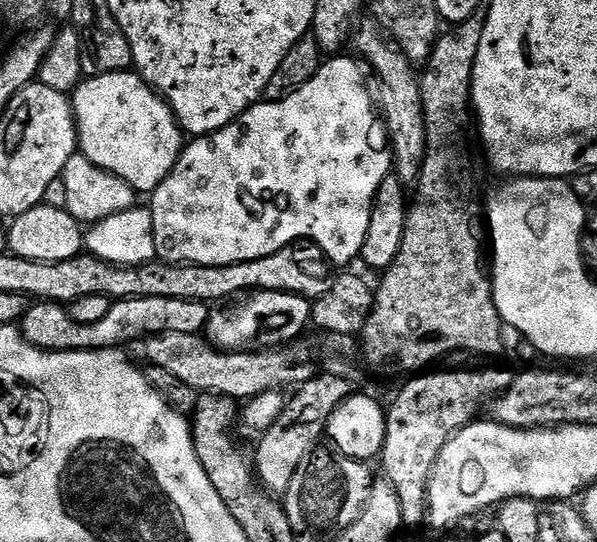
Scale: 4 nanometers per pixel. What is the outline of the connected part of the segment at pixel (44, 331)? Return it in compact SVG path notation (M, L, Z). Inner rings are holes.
M139 297L118 299L107 309L107 317L95 325L79 325L71 317L68 306L48 301L37 301L25 312L19 330L33 347L44 351L107 351L121 349L124 343L144 340L163 333L191 333L201 335L209 324L210 304L183 301L175 297Z

